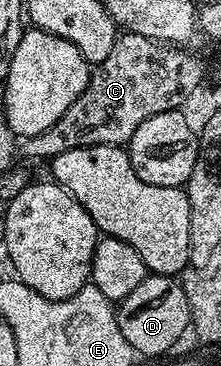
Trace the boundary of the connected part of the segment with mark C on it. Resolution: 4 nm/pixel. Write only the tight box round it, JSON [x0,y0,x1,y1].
[20,34,204,162]

